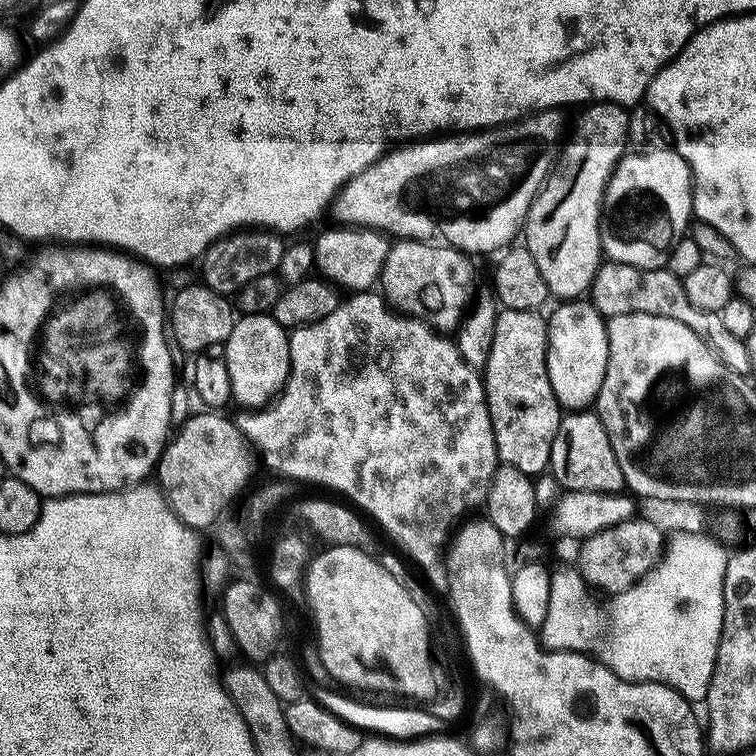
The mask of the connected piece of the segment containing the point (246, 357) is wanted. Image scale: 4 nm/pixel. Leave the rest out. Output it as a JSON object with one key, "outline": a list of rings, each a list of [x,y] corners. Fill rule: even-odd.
{"outline":[[[271,314],[241,315],[230,338],[223,345],[222,355],[230,370],[233,401],[244,410],[260,410],[271,405],[284,390],[290,370],[289,329],[280,325]]]}

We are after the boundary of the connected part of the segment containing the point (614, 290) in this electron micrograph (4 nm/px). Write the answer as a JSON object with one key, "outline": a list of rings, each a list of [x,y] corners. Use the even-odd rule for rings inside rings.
{"outline":[[[616,260],[601,263],[594,274],[590,289],[590,302],[600,311],[600,315],[611,318],[618,314],[654,314],[658,318],[674,318],[674,322],[682,322],[682,326],[690,326],[702,342],[706,342],[716,351],[716,356],[727,366],[729,372],[740,376],[748,376],[754,365],[750,362],[750,354],[746,340],[730,334],[729,328],[722,322],[720,313],[710,310],[698,310],[694,302],[686,295],[684,281],[681,277],[663,268],[639,268],[629,264],[619,264]]]}

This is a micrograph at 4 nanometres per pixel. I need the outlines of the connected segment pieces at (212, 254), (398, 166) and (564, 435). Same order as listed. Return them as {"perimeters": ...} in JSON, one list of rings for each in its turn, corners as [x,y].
{"perimeters":[[[[252,226],[247,230],[233,230],[220,237],[205,250],[203,283],[216,292],[235,294],[247,284],[259,281],[259,276],[268,276],[279,269],[286,240],[281,233],[264,226]]],[[[545,110],[534,112],[521,119],[514,120],[510,124],[497,124],[494,128],[483,130],[472,130],[467,134],[444,134],[439,138],[424,138],[419,142],[408,142],[403,146],[396,146],[389,156],[381,155],[379,159],[373,161],[368,167],[361,170],[352,180],[349,180],[334,197],[330,212],[337,216],[339,223],[344,226],[355,226],[357,228],[371,228],[378,232],[383,232],[392,238],[400,240],[423,240],[425,242],[440,242],[445,245],[458,248],[465,254],[472,252],[493,252],[499,253],[507,249],[517,239],[521,231],[524,217],[528,215],[530,206],[534,198],[544,187],[545,180],[548,179],[549,172],[552,171],[561,151],[564,136],[564,115],[560,110]]],[[[572,410],[561,419],[556,435],[556,447],[550,450],[550,473],[561,489],[569,492],[611,492],[625,491],[622,466],[614,458],[614,446],[602,426],[600,417],[592,410]]]]}

